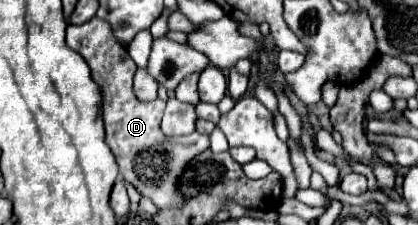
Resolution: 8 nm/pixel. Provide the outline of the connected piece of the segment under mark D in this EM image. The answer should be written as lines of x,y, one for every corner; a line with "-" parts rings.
94,17
84,25
68,25
66,43
70,49
84,57
84,61
92,69
92,79
102,89
102,117
106,125
106,143
116,155
122,179
132,183
138,189
138,193
150,197
152,203
160,209
182,205
176,181
182,175
186,161
210,147
208,135
194,131
184,137
166,137
164,133
160,133
160,121
166,103
160,99
150,103
136,101
132,91
132,77
138,67
128,55
126,47
122,47
116,41
116,37
112,37
112,29
106,21

